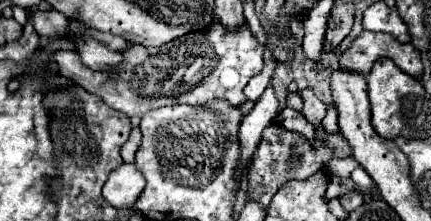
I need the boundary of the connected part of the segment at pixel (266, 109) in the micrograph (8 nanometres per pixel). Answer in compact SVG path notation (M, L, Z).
M267 86L267 90L263 92L263 96L257 100L255 108L243 116L241 128L239 128L239 146L241 146L241 168L239 168L239 178L245 170L245 162L247 158L255 152L259 140L261 140L261 132L263 128L267 128L269 124L275 122L277 118L277 110L279 110L279 102L273 94L273 88Z

